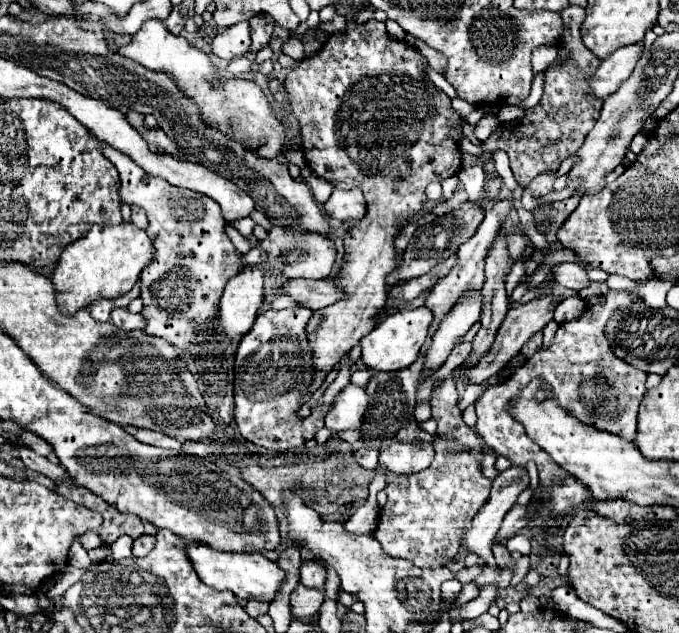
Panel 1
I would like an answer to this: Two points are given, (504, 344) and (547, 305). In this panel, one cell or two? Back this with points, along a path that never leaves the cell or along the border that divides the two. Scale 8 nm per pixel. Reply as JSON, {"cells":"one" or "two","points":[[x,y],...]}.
{"cells":"one","points":[[514,345]]}

